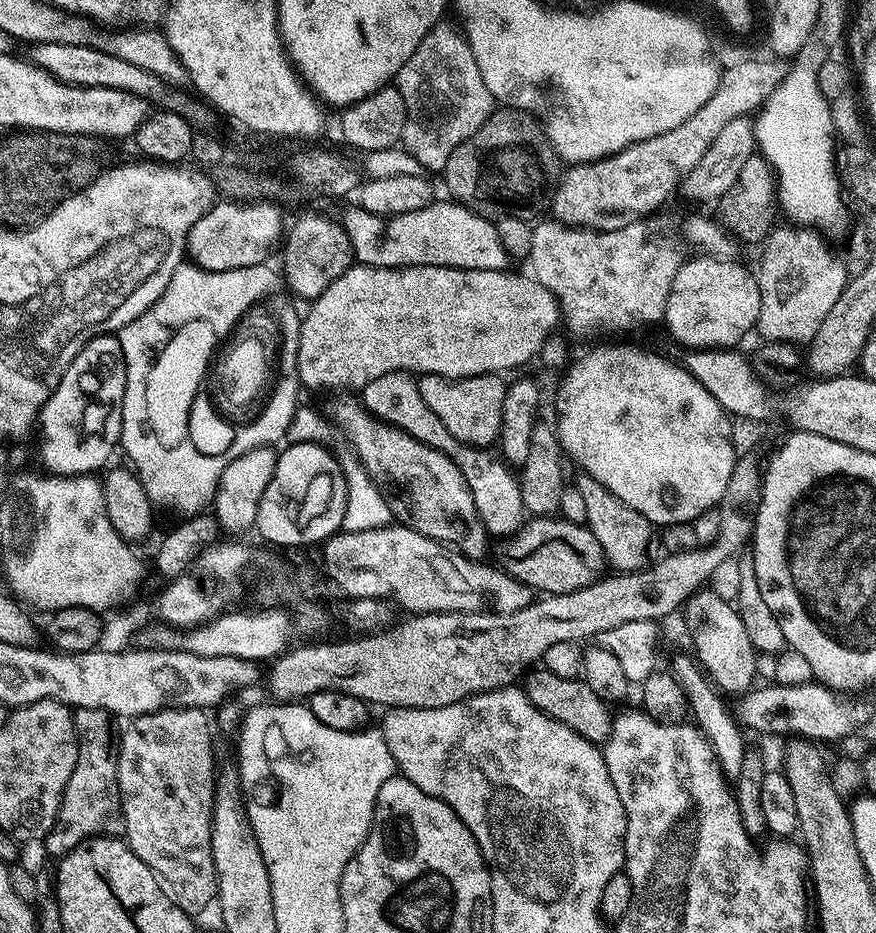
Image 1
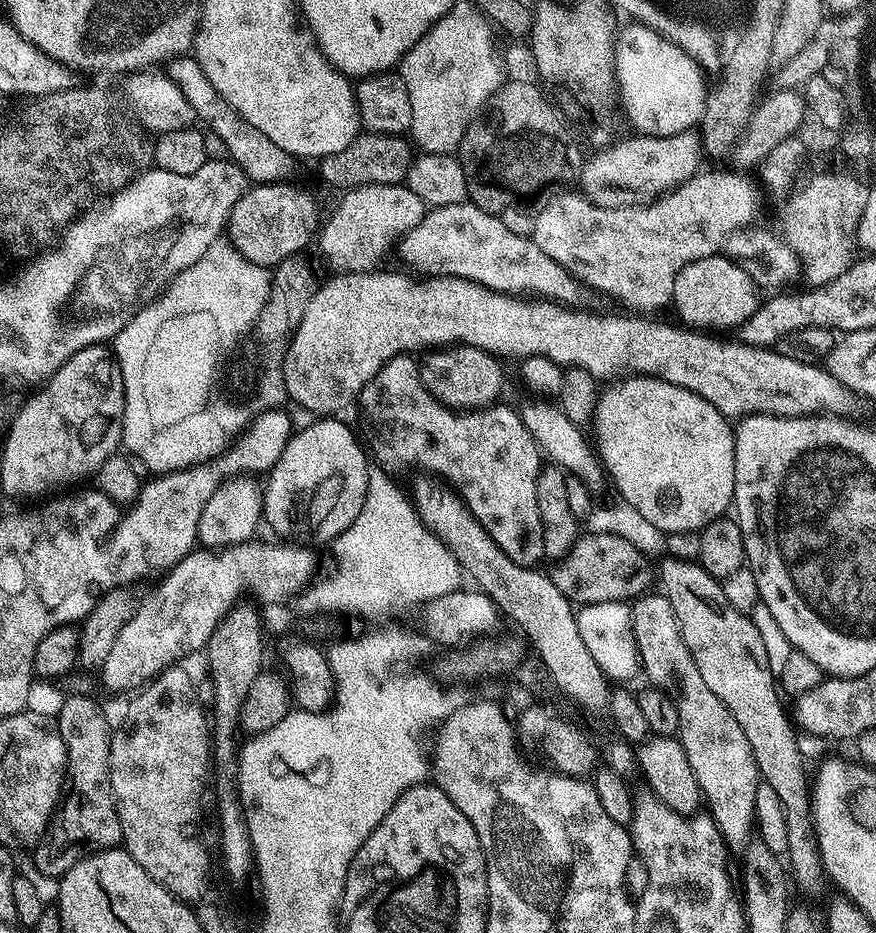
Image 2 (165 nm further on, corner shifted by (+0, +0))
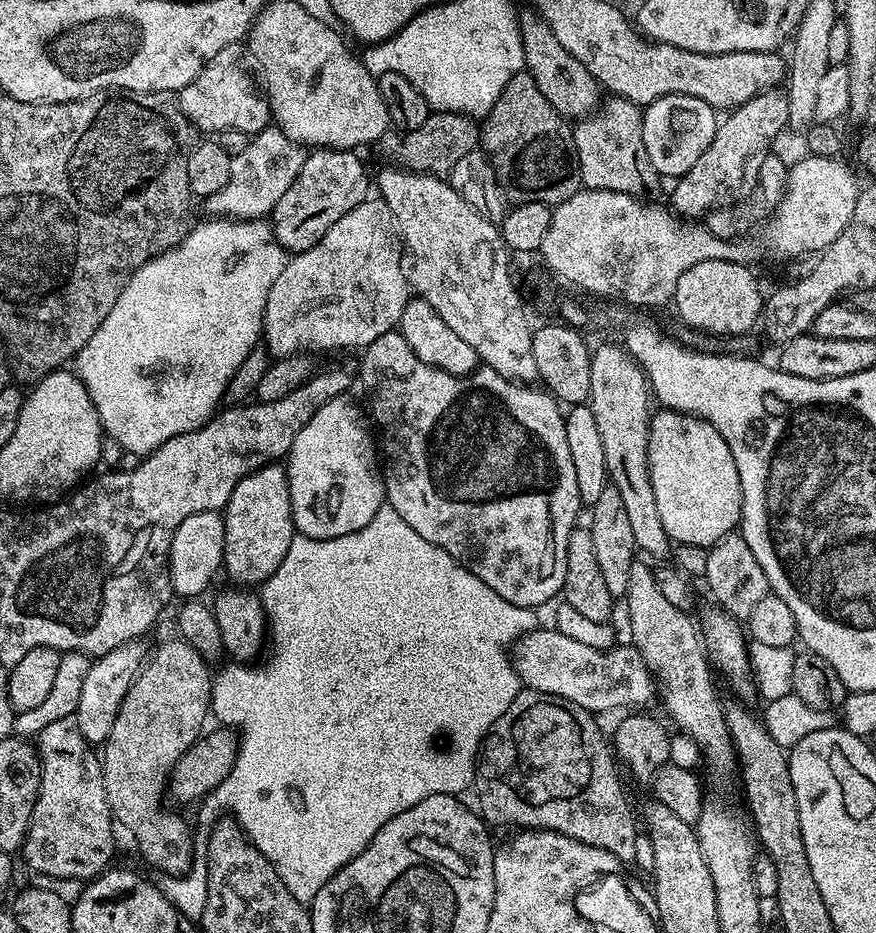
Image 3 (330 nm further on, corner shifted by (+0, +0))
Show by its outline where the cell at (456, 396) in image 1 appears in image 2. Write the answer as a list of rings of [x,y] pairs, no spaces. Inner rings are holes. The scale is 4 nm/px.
[[[457,344],[455,346],[440,346],[428,350],[419,357],[420,377],[434,394],[447,406],[457,410],[479,410],[497,403],[500,391],[504,388],[504,372],[500,369],[501,361],[491,352],[484,352],[473,344]]]

